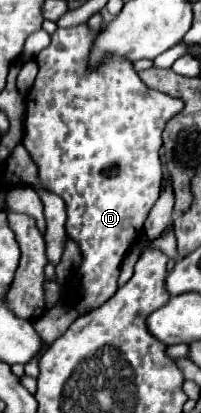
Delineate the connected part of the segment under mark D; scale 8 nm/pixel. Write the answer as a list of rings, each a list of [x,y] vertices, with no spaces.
[[[86,24],[58,28],[52,34],[50,46],[36,56],[38,76],[28,92],[22,138],[22,146],[38,168],[42,186],[66,202],[66,232],[82,252],[82,262],[74,278],[66,284],[68,292],[78,294],[76,302],[72,302],[78,316],[90,314],[116,294],[122,258],[136,242],[138,232],[142,232],[144,220],[160,194],[162,162],[158,152],[162,146],[162,130],[184,108],[180,98],[148,88],[130,62],[108,60],[104,66],[88,72],[86,58],[94,36]]]

